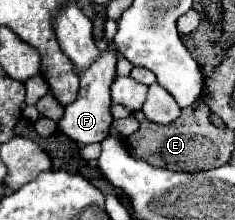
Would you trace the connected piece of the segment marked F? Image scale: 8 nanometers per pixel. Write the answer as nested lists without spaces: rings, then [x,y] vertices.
[[[108,46],[106,50],[102,50],[100,58],[80,76],[80,94],[78,100],[72,102],[70,106],[66,106],[62,120],[58,122],[58,128],[72,138],[78,144],[94,144],[94,142],[102,142],[110,132],[110,124],[112,124],[112,114],[110,114],[110,106],[112,106],[112,98],[110,98],[110,84],[116,76],[116,58],[118,58],[118,50],[114,46]]]

